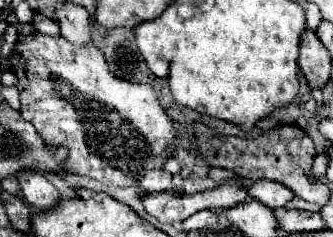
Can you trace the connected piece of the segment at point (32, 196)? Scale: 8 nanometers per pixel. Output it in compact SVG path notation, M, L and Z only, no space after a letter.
M22 170L16 174L20 188L24 192L24 200L40 210L52 208L60 200L60 192L42 176L32 170Z

